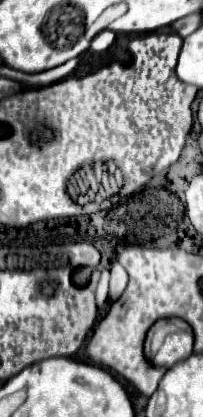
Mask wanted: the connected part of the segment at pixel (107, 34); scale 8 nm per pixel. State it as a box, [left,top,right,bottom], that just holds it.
[92,31,116,53]

